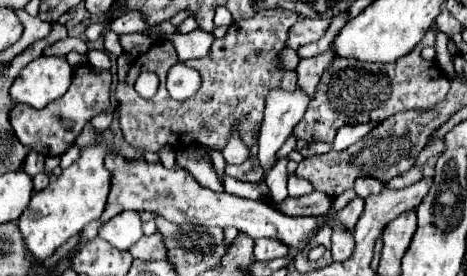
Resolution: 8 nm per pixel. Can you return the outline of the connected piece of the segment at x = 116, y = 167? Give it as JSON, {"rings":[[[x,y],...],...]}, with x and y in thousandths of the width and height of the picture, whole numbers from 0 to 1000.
{"rings":[[[246,547],[225,569],[223,594],[242,638],[242,688],[233,696],[233,725],[229,725],[229,746],[225,746],[216,790],[203,804],[191,804],[191,819],[182,819],[173,833],[169,884],[203,862],[212,848],[212,826],[229,797],[238,797],[242,783],[268,768],[268,761],[293,761],[293,768],[319,761],[319,768],[349,783],[362,804],[379,804],[379,812],[409,804],[409,812],[426,812],[426,819],[473,819],[473,826],[503,819],[507,833],[516,833],[520,848],[529,848],[537,862],[593,862],[593,870],[610,877],[623,906],[649,906],[662,884],[683,797],[692,797],[696,812],[717,812],[726,797],[739,819],[756,826],[777,761],[777,717],[764,710],[730,768],[722,768],[713,783],[623,790],[623,783],[610,783],[597,761],[589,761],[572,732],[529,725],[529,717],[512,717],[512,710],[499,710],[486,696],[465,703],[448,681],[435,681],[396,609],[383,609],[383,601],[353,609],[345,587],[323,594],[306,572],[272,572]]]}

